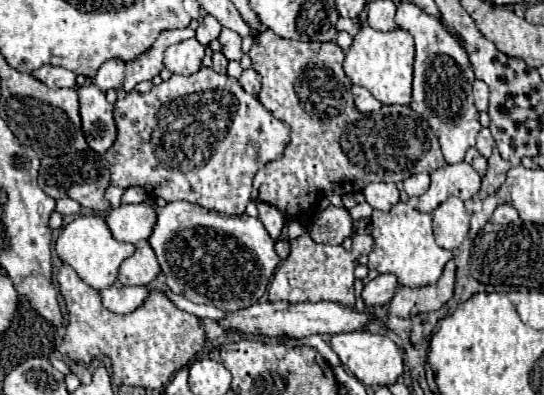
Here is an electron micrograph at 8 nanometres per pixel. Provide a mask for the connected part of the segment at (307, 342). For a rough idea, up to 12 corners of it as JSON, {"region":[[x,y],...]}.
{"region":[[286,335],[270,339],[284,347],[314,347],[332,367],[340,365],[338,355],[322,335],[286,339]]}

